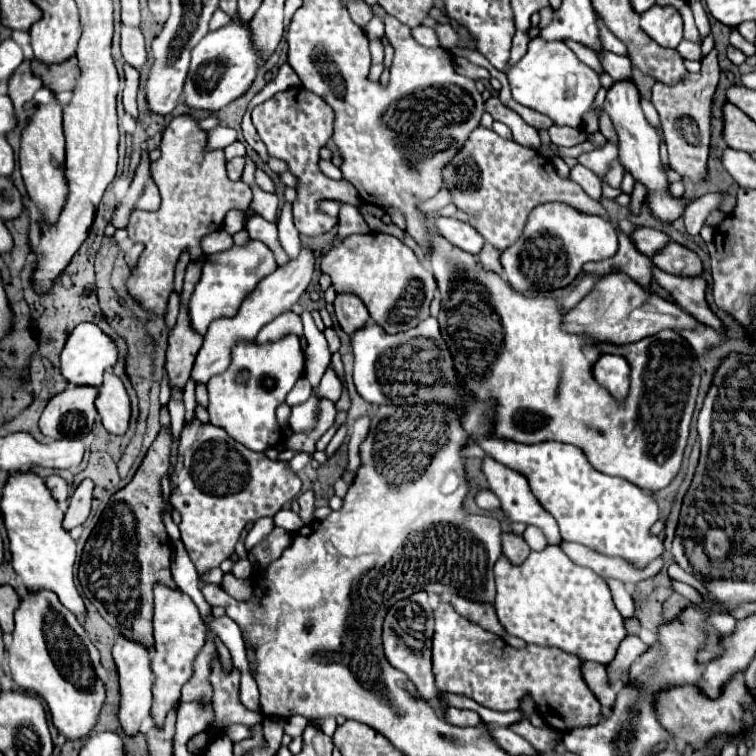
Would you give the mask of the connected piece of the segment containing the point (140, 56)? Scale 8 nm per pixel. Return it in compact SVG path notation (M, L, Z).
M122 25L122 57L136 69L142 69L144 63L148 61L144 35L138 27Z

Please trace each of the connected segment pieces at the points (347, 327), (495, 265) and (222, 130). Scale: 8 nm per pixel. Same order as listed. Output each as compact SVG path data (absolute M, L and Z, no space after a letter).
M346 293L338 295L334 301L334 309L342 331L348 335L356 333L356 329L364 327L370 319L366 305L356 295L346 295Z
M486 243L486 245L482 247L482 251L478 253L478 259L480 259L480 263L482 263L486 269L492 269L492 271L496 271L496 273L502 275L500 255L502 255L502 251L496 251L496 247L492 247L490 243Z
M220 125L212 131L208 131L208 147L210 149L224 149L226 145L230 145L234 141L236 141L236 131L230 127Z

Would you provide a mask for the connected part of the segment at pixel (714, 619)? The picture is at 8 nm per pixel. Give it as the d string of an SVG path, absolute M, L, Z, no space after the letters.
M728 614L709 615L706 623L720 633L729 635L733 633L738 620Z

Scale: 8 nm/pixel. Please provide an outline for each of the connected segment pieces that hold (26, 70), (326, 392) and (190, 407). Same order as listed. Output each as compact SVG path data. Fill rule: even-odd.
M24 59L24 63L8 79L8 95L10 95L16 111L20 111L24 107L24 103L32 101L34 93L38 89L42 89L42 83L40 83L40 79L36 79L36 75L32 75L30 59Z
M332 367L326 369L326 373L324 373L324 377L322 377L322 383L320 383L320 387L318 387L318 393L320 393L324 399L330 399L330 401L334 401L334 403L340 399L340 395L342 395L342 383L340 383L340 379L338 379L338 375L334 373Z
M190 379L184 387L184 403L186 403L186 421L188 419L194 419L194 405L196 405L196 399L194 399L194 379Z

